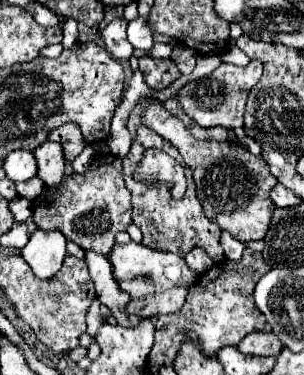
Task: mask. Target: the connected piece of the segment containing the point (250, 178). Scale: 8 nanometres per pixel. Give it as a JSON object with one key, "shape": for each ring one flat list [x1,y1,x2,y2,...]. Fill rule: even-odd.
{"shape":[[150,99,146,103,142,111,142,125,156,131,180,151,184,163,194,171,198,201,210,221,214,221,220,229,230,231,242,243,264,239,272,221,272,211,276,207,270,199,270,191,278,181,268,171,268,165,262,157,254,157,244,147,232,145,228,141,220,143,194,139,184,123,170,111,166,111,164,103,158,99]]}

